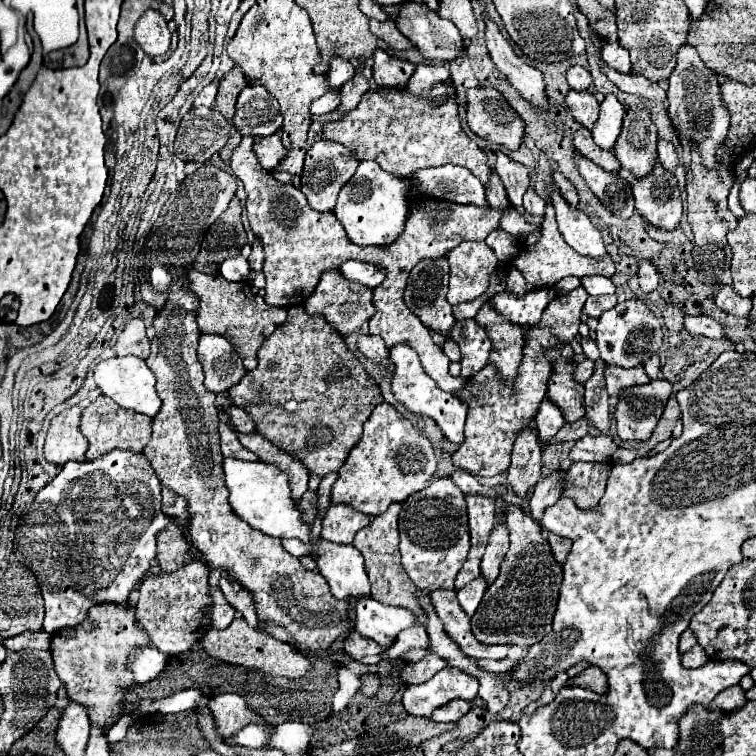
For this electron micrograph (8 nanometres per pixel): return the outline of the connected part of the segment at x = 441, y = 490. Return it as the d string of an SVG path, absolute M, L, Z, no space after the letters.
M450 477L432 479L432 483L408 497L400 513L400 555L402 567L418 589L428 593L436 589L454 589L456 575L468 557L470 527L464 493Z

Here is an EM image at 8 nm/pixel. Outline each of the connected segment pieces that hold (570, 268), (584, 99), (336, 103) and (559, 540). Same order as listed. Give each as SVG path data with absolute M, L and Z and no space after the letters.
M546 205L546 213L544 213L544 221L542 221L542 235L534 245L526 245L520 243L520 253L518 257L514 257L508 265L512 265L514 269L518 269L524 279L526 279L526 291L536 291L536 289L544 289L544 287L552 287L556 285L560 279L574 275L574 277L588 277L588 275L604 275L604 277L612 277L614 275L614 263L610 259L610 255L606 253L604 257L588 257L588 255L580 255L576 253L560 235L556 219L554 219L554 209L552 205Z
M570 89L566 93L566 105L572 113L572 117L582 123L586 129L592 129L592 125L596 123L596 117L598 117L598 101L594 97L594 93L590 91L574 91Z
M330 89L326 95L312 103L312 115L326 115L340 107L340 89Z
M550 533L550 535L548 535L548 543L550 543L550 549L552 549L552 555L554 555L554 559L556 559L558 563L564 563L572 543L570 543L568 539L560 537L560 535L554 535L554 533Z

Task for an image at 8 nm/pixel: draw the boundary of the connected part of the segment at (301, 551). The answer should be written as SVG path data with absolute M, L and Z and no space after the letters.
M282 539L282 545L284 549L294 555L294 557L302 557L302 555L308 555L308 545L304 545L302 541L298 539Z

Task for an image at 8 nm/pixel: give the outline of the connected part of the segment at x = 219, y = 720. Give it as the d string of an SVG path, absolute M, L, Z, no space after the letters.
M226 693L226 695L218 695L214 699L210 699L208 703L214 721L216 721L216 731L222 735L222 739L228 739L232 733L236 733L238 729L242 729L248 723L258 723L264 725L268 729L274 729L272 725L268 725L260 715L252 713L252 709L248 709L244 697L236 695L236 693Z

